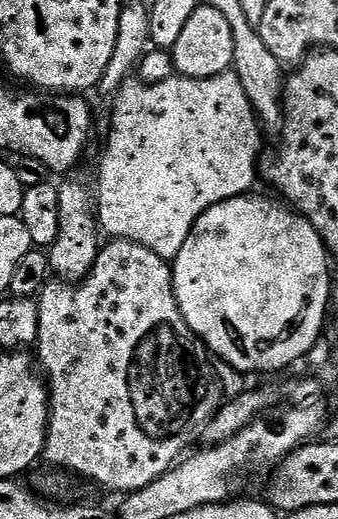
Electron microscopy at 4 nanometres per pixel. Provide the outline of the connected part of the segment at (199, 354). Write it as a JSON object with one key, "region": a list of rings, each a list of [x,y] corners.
{"region":[[[117,238],[107,243],[100,249],[93,268],[81,282],[74,284],[62,280],[52,280],[47,287],[37,296],[39,311],[41,312],[41,324],[37,332],[33,350],[37,355],[37,366],[45,375],[45,381],[49,387],[49,413],[47,416],[47,439],[43,449],[42,461],[48,462],[48,467],[62,468],[67,472],[80,474],[107,490],[123,490],[130,492],[145,488],[145,484],[153,484],[172,466],[176,465],[184,457],[185,452],[192,449],[191,442],[200,439],[205,427],[220,406],[225,401],[223,390],[207,363],[209,351],[203,345],[196,334],[189,328],[185,316],[181,316],[181,308],[177,304],[177,296],[173,288],[173,276],[171,275],[172,263],[168,259],[157,256],[157,252],[151,252],[145,248],[145,244],[130,242],[124,238]]]}

